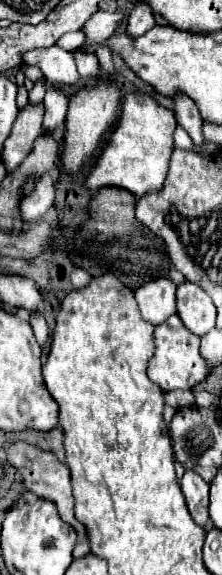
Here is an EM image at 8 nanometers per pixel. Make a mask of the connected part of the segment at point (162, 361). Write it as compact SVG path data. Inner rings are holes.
M176 314L154 328L154 338L156 352L148 364L148 378L156 382L164 394L172 390L190 390L206 378L204 360L200 358L200 338L196 338L196 334L188 334L188 330L184 330L184 324Z

